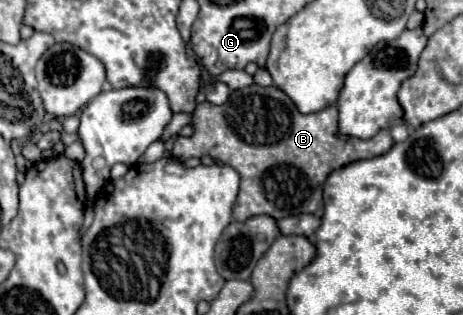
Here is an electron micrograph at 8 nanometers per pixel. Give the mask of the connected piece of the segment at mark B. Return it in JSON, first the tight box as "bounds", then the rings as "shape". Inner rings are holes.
{"bounds":[172,85,392,221],"shape":[[[250,85],[238,91],[232,91],[230,99],[224,105],[212,105],[208,101],[198,103],[194,111],[194,135],[184,139],[178,137],[172,149],[172,157],[176,161],[184,161],[188,157],[202,157],[210,155],[224,165],[234,167],[240,173],[242,187],[236,199],[234,207],[234,219],[244,221],[256,215],[270,215],[274,219],[284,219],[290,215],[300,215],[300,213],[314,213],[322,205],[322,185],[328,179],[328,175],[340,167],[346,167],[348,163],[360,161],[360,159],[370,159],[376,155],[386,153],[392,147],[392,135],[388,129],[380,129],[376,133],[376,141],[362,141],[356,137],[340,135],[338,133],[338,113],[336,107],[330,105],[318,113],[302,115],[296,105],[290,101],[290,97],[280,91],[278,87],[260,87],[260,85]]]}

